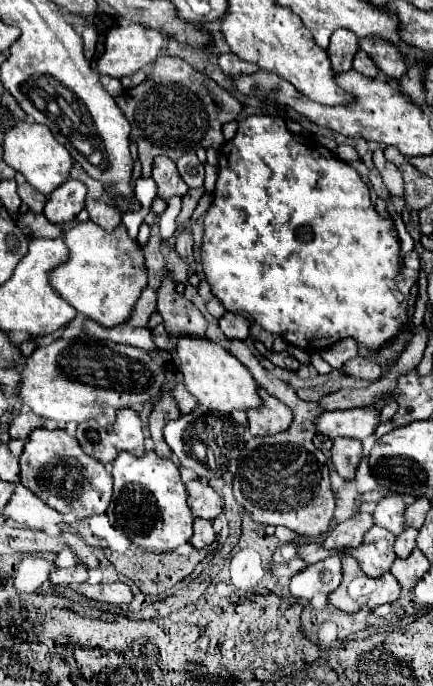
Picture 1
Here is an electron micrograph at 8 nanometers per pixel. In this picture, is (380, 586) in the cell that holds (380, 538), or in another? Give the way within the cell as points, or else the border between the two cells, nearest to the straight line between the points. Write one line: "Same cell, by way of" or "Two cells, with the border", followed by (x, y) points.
Two cells, with the border (341, 556), (345, 553), (352, 555), (357, 559), (361, 569), (369, 577), (381, 577), (383, 573), (390, 571)

